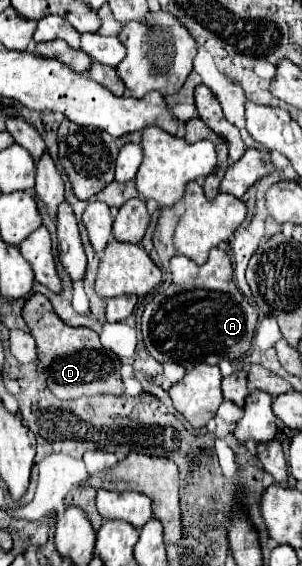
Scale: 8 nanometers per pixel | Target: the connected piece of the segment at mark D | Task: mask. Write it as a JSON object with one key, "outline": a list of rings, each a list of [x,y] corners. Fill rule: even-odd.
{"outline":[[[32,293],[26,299],[22,317],[36,339],[38,361],[44,365],[48,387],[58,399],[78,399],[98,393],[124,393],[124,383],[120,379],[120,359],[100,345],[96,331],[86,327],[70,327],[60,321],[50,301],[42,293]]]}

